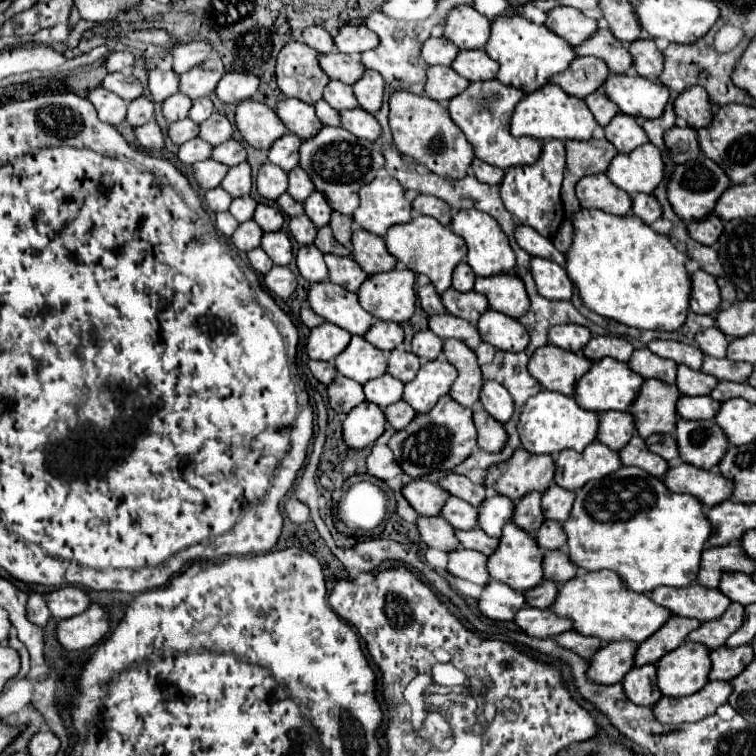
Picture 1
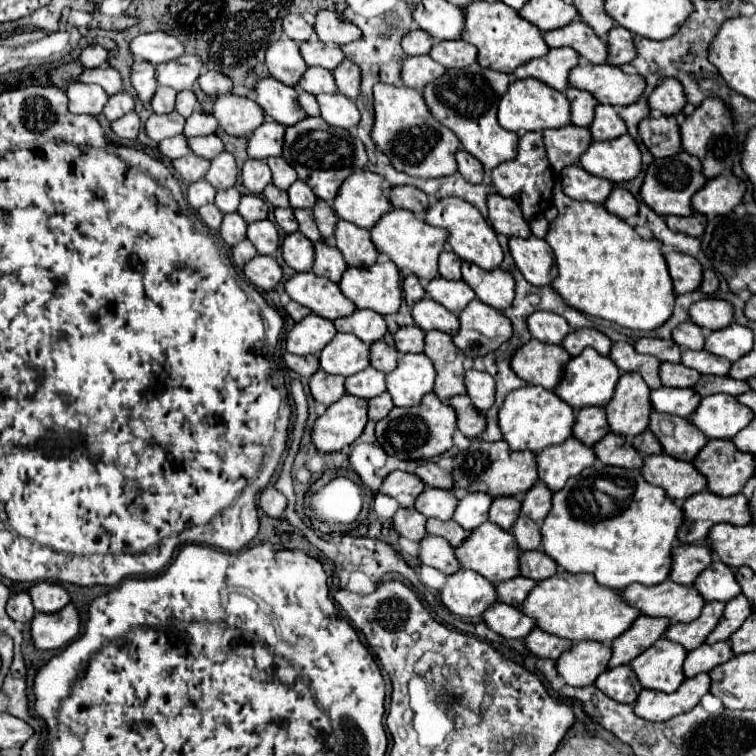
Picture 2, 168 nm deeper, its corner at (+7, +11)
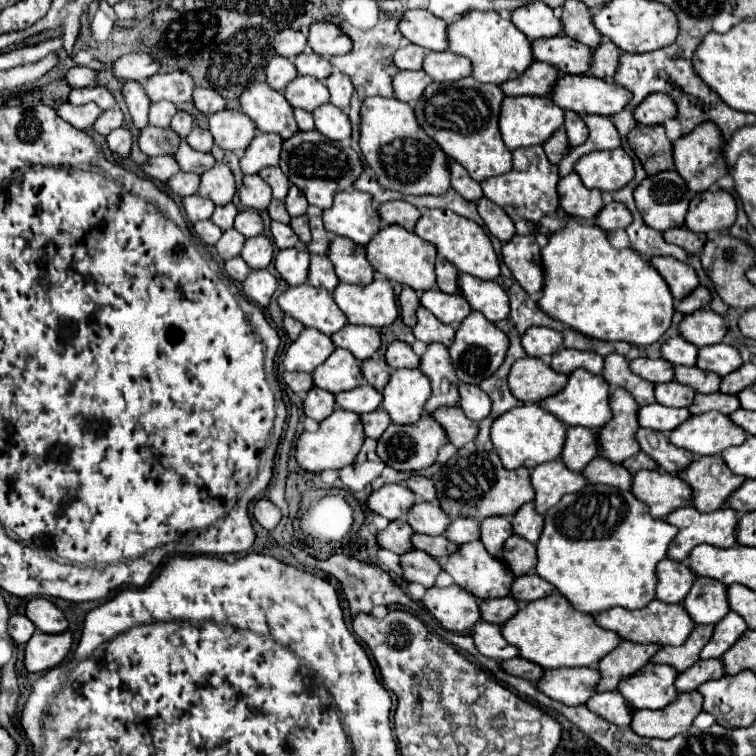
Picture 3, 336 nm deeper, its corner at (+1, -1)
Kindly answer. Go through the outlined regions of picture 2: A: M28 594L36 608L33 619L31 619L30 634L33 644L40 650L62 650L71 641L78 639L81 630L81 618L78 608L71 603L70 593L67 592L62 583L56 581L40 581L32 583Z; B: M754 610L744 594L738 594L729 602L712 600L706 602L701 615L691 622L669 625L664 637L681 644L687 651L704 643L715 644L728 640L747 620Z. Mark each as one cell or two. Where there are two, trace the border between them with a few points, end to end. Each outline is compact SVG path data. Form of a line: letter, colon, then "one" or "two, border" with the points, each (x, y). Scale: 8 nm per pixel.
A: two, border (70, 603), (50, 613), (36, 611)
B: two, border (726, 603), (718, 622), (706, 636), (706, 642)

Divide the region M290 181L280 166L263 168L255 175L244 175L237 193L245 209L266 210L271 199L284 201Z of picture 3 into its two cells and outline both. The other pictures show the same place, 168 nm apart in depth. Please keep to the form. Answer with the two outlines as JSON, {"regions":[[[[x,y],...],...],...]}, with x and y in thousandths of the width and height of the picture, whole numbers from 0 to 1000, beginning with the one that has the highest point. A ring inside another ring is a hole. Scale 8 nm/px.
{"regions":[[[[372,221],[348,222],[341,228],[341,231],[358,247],[360,263],[376,266],[382,251],[384,239],[373,228]]],[[[341,230],[323,231],[317,247],[313,255],[324,276],[343,282],[356,274],[360,263],[360,251],[356,243],[352,243]]]]}

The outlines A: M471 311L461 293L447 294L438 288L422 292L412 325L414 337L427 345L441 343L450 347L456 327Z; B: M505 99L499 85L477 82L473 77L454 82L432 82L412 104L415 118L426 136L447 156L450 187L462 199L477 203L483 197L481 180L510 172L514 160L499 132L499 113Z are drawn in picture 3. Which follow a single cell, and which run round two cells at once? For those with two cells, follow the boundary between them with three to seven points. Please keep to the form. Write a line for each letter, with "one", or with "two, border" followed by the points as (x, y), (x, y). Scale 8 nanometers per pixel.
A: two, border (420, 305), (428, 309), (441, 321), (455, 327)
B: two, border (449, 160), (456, 161), (479, 183)

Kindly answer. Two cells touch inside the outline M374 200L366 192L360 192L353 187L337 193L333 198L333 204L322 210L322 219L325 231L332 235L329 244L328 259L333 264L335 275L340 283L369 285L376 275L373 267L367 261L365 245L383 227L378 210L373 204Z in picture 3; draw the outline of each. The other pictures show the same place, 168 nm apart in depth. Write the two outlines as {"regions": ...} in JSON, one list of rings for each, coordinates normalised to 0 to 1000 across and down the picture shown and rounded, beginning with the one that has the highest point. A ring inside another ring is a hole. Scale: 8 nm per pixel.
{"regions":[[[[467,247],[446,255],[440,270],[426,278],[430,306],[483,325],[507,300],[495,265]]],[[[454,312],[439,313],[431,339],[440,349],[450,374],[483,378],[497,366],[493,353],[485,345],[483,328]]]]}

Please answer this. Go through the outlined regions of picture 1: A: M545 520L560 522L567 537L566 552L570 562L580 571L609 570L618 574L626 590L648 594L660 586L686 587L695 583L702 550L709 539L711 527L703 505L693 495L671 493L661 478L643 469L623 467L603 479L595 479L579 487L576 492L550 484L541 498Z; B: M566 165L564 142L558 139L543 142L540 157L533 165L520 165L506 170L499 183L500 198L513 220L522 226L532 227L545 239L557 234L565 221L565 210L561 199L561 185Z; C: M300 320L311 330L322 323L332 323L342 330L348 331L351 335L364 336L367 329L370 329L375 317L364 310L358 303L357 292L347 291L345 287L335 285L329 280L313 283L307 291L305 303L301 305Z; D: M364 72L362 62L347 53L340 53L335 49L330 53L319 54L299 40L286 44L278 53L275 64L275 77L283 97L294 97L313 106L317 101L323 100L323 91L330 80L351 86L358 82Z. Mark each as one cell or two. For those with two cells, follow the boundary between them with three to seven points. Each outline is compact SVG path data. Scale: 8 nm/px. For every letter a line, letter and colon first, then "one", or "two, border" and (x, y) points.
A: two, border (575, 492), (571, 511), (562, 524)
B: one
C: two, border (305, 303), (314, 312), (325, 321)
D: two, border (318, 53), (317, 64), (331, 79)

